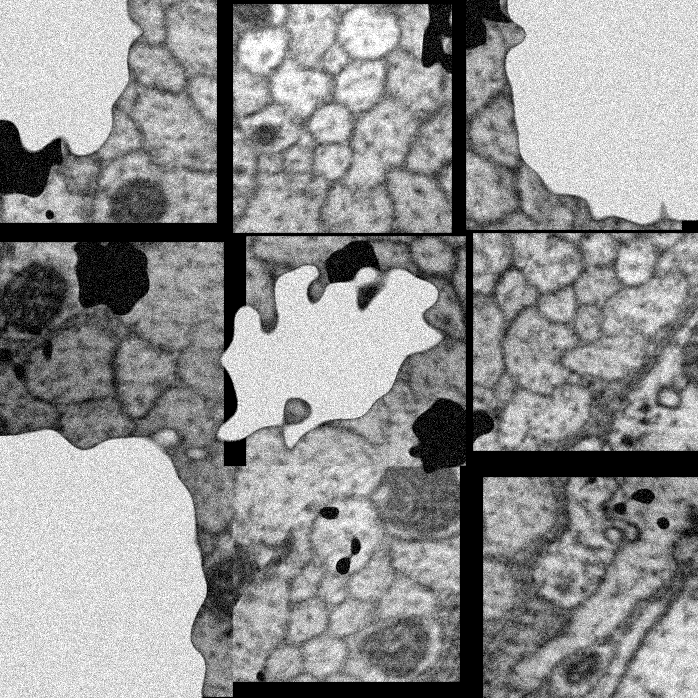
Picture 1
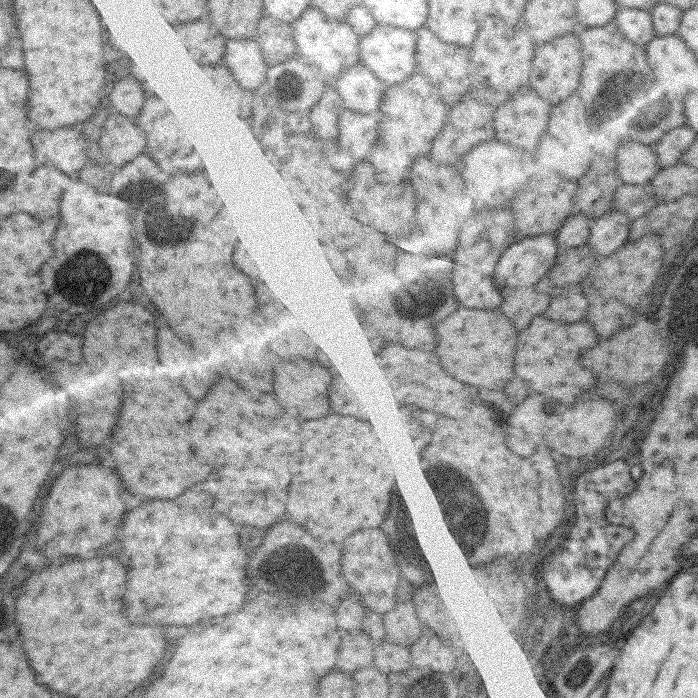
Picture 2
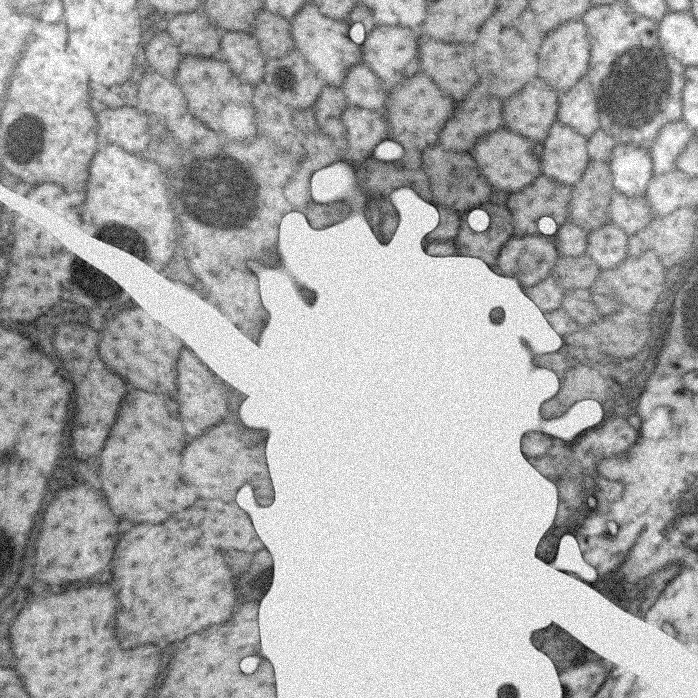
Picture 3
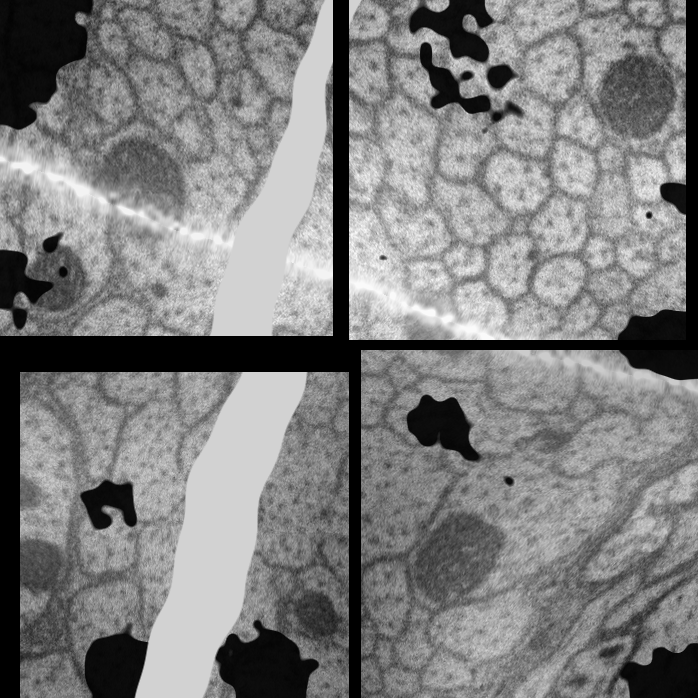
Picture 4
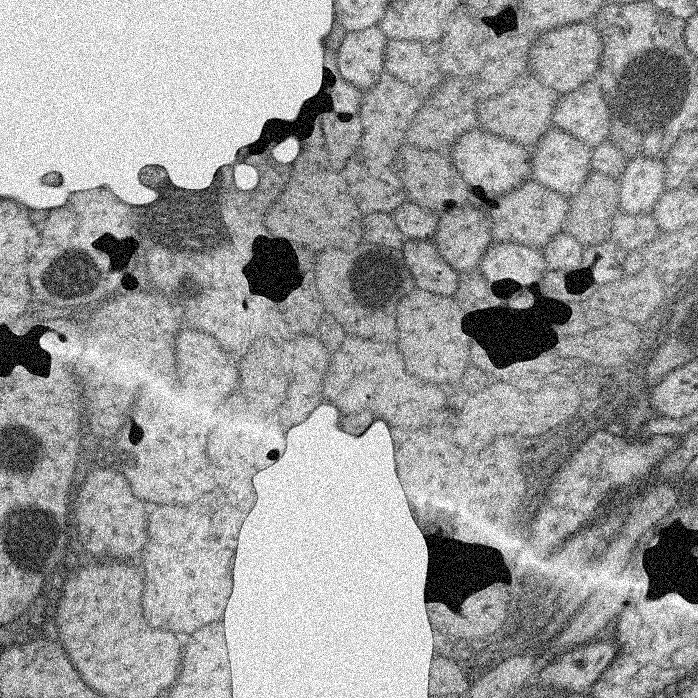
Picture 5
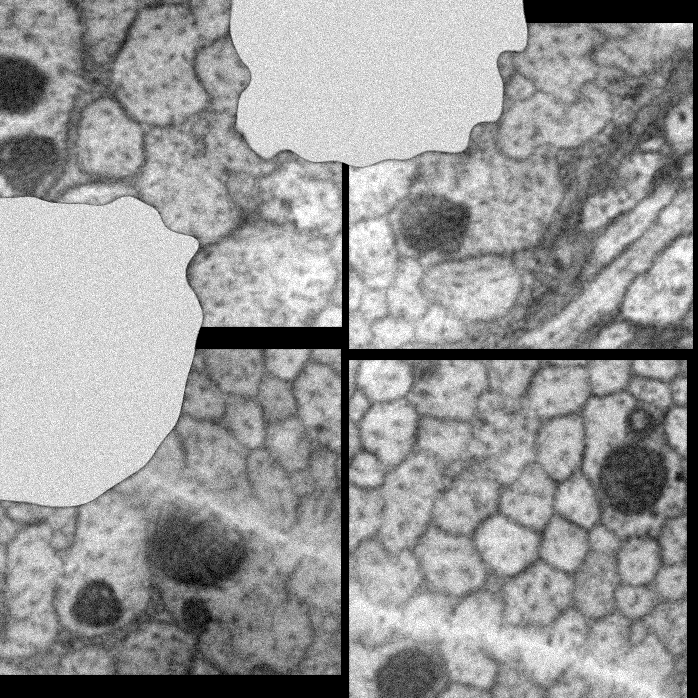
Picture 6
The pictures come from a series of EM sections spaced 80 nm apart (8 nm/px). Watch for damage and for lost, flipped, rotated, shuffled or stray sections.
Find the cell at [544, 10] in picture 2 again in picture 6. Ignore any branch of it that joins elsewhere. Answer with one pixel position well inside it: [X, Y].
[556, 392]

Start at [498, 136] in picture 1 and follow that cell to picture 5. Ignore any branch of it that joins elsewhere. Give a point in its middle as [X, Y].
[520, 115]

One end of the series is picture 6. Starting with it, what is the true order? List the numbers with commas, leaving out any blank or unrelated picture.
6, 5, 4, 3, 2, 1

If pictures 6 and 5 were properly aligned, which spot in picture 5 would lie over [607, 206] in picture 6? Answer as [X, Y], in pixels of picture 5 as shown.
[583, 496]

